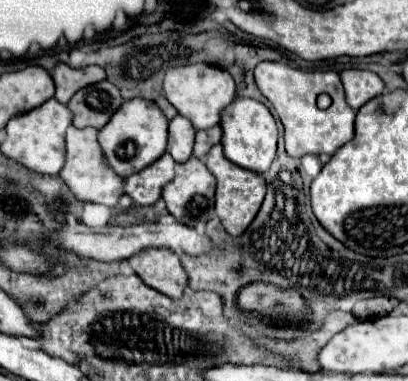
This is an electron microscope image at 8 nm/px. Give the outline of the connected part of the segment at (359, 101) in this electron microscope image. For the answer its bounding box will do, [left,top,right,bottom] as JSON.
[341,69,385,111]

